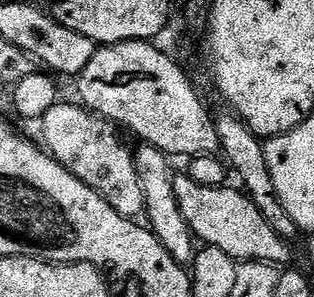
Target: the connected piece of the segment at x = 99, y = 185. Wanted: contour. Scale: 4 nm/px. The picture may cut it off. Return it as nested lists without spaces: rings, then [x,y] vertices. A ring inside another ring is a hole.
[[[60,103],[44,115],[43,141],[46,152],[61,163],[81,183],[93,187],[123,217],[138,218],[144,212],[143,192],[137,179],[134,152],[119,138],[120,130],[112,122],[80,107]],[[119,132],[119,133],[118,133]],[[47,144],[47,145],[46,145]],[[139,213],[139,214],[138,214]]]

